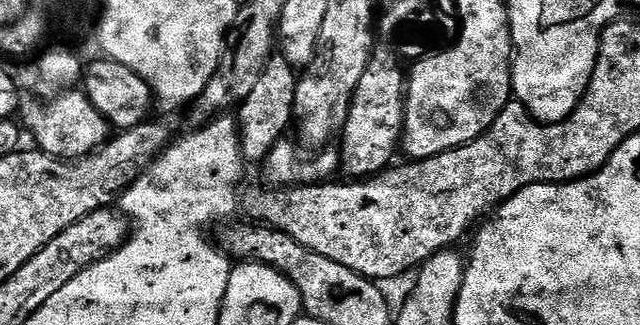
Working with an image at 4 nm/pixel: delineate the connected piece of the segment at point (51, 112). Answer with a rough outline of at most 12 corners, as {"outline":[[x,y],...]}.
{"outline":[[71,88],[20,106],[37,149],[73,160],[111,137],[112,127]]}

